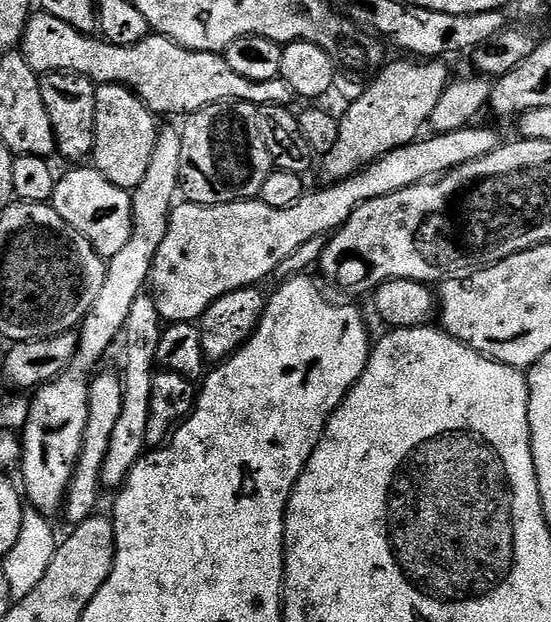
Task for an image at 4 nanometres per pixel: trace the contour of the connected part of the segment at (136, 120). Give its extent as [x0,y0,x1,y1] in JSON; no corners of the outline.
[93,83,161,191]

